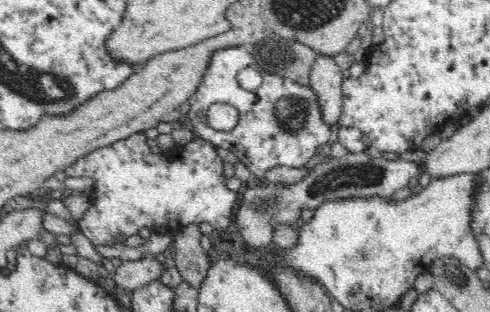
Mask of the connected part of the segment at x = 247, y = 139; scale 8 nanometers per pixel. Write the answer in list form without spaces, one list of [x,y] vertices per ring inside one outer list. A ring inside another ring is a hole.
[[[228,46],[228,48],[220,48],[220,50],[212,52],[210,64],[208,64],[204,76],[202,76],[202,82],[198,84],[196,92],[188,98],[188,102],[190,108],[186,116],[194,127],[194,132],[216,147],[234,152],[238,160],[245,164],[250,173],[260,182],[265,180],[266,172],[275,166],[299,169],[306,166],[318,154],[318,148],[328,144],[330,138],[332,138],[330,125],[326,121],[322,121],[322,111],[320,110],[320,105],[318,105],[318,97],[316,97],[314,89],[310,89],[308,85],[300,85],[300,83],[287,77],[278,76],[259,68],[248,47]],[[248,66],[259,70],[263,78],[261,85],[254,91],[245,90],[236,79],[238,72],[243,68],[248,68]],[[216,102],[231,104],[238,109],[239,120],[236,126],[228,132],[214,130],[206,121],[208,108],[212,104],[216,104]]]

